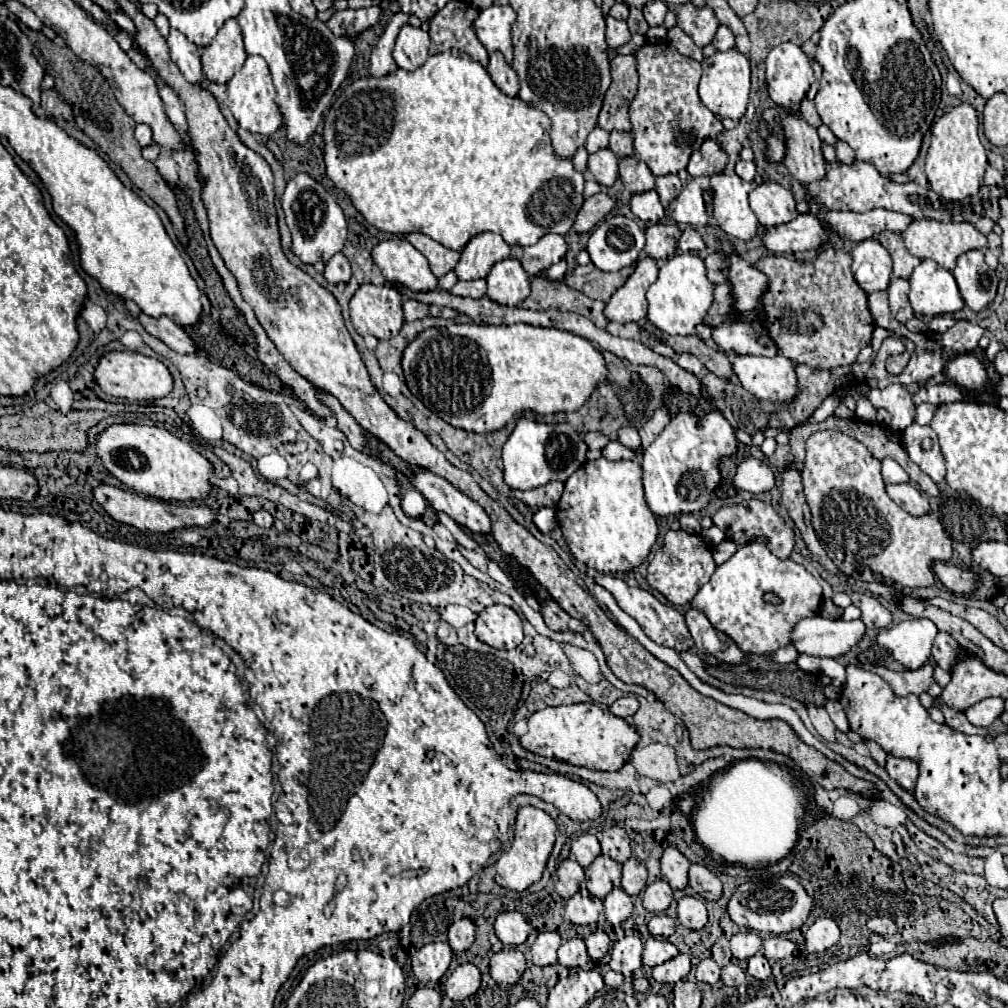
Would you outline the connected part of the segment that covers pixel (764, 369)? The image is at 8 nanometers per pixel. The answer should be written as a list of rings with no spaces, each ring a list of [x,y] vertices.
[[[733,354],[731,366],[743,388],[761,400],[781,402],[797,394],[795,364],[781,354],[775,358]]]

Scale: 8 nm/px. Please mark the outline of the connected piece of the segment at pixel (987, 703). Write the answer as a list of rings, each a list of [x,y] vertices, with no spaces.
[[[985,698],[981,702],[977,702],[975,706],[971,706],[965,716],[973,726],[989,726],[993,720],[997,720],[1001,716],[1001,712],[1005,710],[1005,700],[1003,698]]]

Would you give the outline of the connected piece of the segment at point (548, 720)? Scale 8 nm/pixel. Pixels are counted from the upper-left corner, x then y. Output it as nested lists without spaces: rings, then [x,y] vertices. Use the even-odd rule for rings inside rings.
[[[593,702],[585,704],[571,704],[571,706],[557,706],[545,708],[527,718],[529,732],[519,738],[521,746],[547,758],[563,760],[573,766],[583,766],[589,770],[603,770],[615,772],[621,770],[631,750],[635,750],[639,742],[637,730],[623,718],[605,712]]]

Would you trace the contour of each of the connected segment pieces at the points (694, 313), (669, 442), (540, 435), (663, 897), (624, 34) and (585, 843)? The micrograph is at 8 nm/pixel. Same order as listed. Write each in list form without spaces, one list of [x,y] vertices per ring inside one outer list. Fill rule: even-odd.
[[[675,254],[667,264],[659,268],[659,278],[647,290],[649,314],[647,318],[659,330],[675,336],[675,334],[695,334],[695,326],[703,322],[707,310],[713,302],[713,282],[707,278],[707,266],[703,258],[697,254]]]
[[[689,412],[677,414],[655,442],[643,450],[643,486],[651,512],[655,516],[671,516],[679,512],[699,512],[707,506],[721,478],[717,462],[721,456],[733,454],[735,448],[733,428],[719,412],[709,412],[703,418]]]
[[[519,418],[511,436],[503,446],[503,472],[505,482],[513,490],[533,490],[551,480],[565,482],[579,466],[587,462],[589,446],[571,424],[547,424],[535,418]]]
[[[655,880],[653,884],[649,884],[645,888],[643,894],[643,906],[649,912],[665,912],[669,908],[669,904],[673,902],[673,890],[665,880]]]
[[[605,16],[607,20],[607,44],[611,50],[617,50],[621,46],[625,46],[631,40],[631,32],[627,28],[627,22],[623,20],[615,20],[611,16]]]
[[[581,834],[571,842],[571,858],[577,860],[583,868],[587,868],[599,854],[601,854],[601,846],[597,836],[593,834]]]

